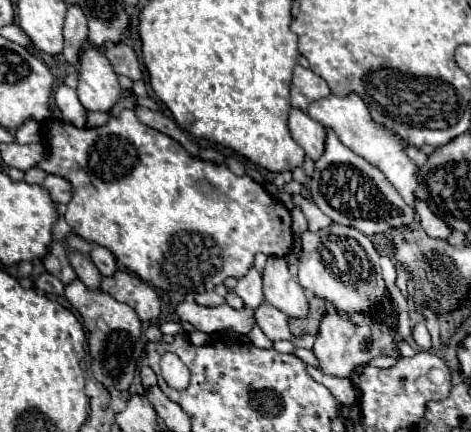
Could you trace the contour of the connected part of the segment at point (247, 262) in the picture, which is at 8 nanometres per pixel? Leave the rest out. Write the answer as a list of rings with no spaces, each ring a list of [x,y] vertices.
[[[123,110],[119,114],[119,118],[111,116],[107,120],[107,124],[99,126],[99,128],[75,128],[61,120],[47,120],[47,122],[43,122],[43,142],[49,146],[49,156],[47,156],[47,160],[43,160],[37,166],[41,170],[45,170],[47,174],[59,174],[73,184],[73,200],[69,202],[67,212],[65,212],[67,224],[73,226],[77,236],[109,248],[121,266],[125,266],[129,272],[137,274],[141,280],[145,280],[157,288],[175,290],[175,292],[181,292],[187,298],[191,298],[197,294],[197,270],[199,270],[199,292],[205,292],[205,290],[213,290],[215,286],[223,284],[227,278],[237,278],[237,280],[243,278],[247,274],[247,270],[253,266],[253,258],[257,252],[263,252],[265,256],[287,256],[293,250],[291,214],[283,206],[283,202],[279,202],[275,196],[271,196],[261,184],[257,184],[247,174],[237,176],[225,164],[215,164],[209,160],[199,160],[199,158],[189,156],[187,150],[177,140],[141,124],[133,110]]]

